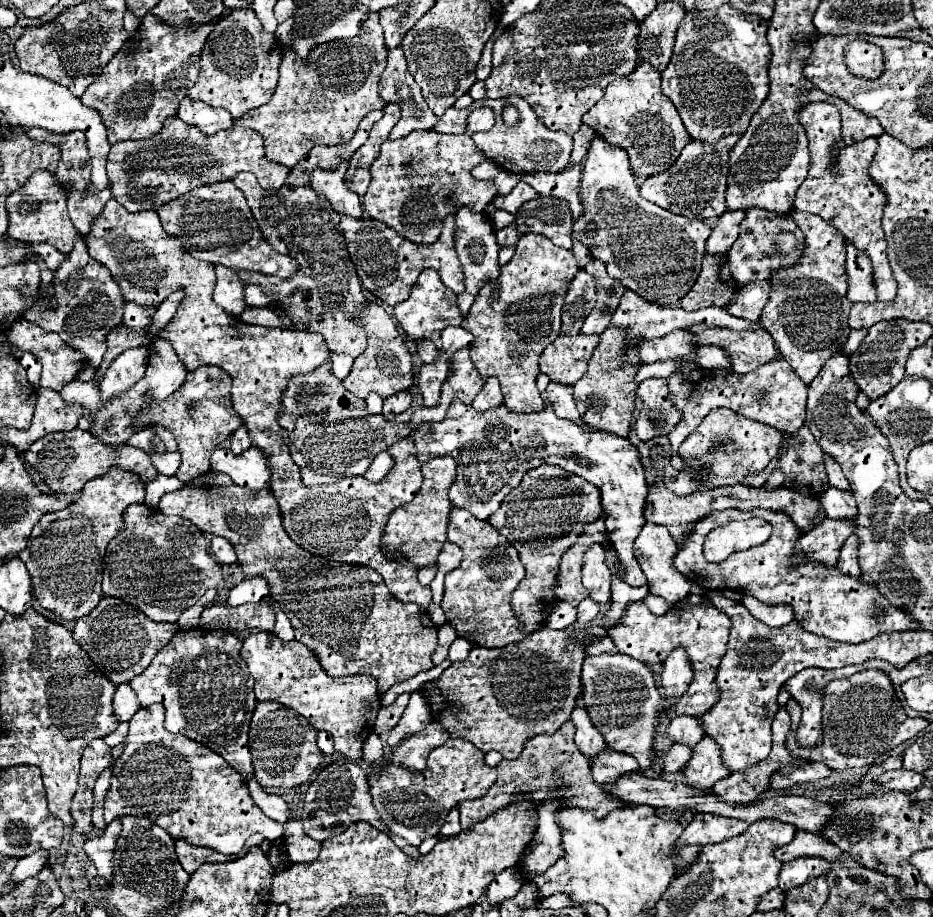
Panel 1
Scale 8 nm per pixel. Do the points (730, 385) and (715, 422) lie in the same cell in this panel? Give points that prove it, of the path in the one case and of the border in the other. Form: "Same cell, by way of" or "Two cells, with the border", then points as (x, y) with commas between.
Two cells, with the border (687, 464), (684, 463), (680, 455), (681, 444), (695, 431), (695, 428), (699, 426), (711, 410), (720, 407), (730, 408), (744, 417), (773, 427)

